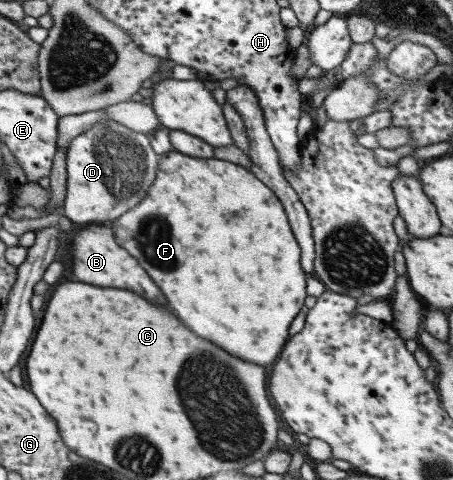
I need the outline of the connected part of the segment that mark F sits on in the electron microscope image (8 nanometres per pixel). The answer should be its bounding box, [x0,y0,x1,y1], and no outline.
[110,149,306,365]

